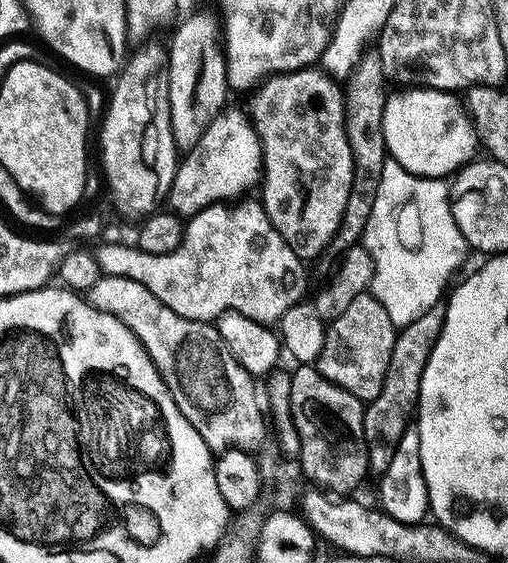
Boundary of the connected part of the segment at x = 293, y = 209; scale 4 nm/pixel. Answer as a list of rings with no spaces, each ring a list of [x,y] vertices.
[[[307,67],[298,69],[295,73],[275,75],[263,81],[261,85],[257,86],[254,95],[252,120],[254,129],[258,132],[258,138],[262,140],[262,168],[264,170],[260,182],[260,190],[262,189],[260,204],[266,210],[272,227],[276,227],[276,231],[280,231],[284,243],[288,243],[288,247],[292,247],[292,251],[296,251],[296,255],[301,257],[303,262],[310,263],[313,257],[319,256],[321,258],[325,254],[330,241],[336,235],[336,231],[344,219],[344,207],[348,204],[348,191],[352,191],[354,164],[352,163],[352,147],[348,147],[348,135],[346,134],[346,99],[343,86],[335,81],[333,77],[329,77],[327,73],[322,72],[321,68]]]

